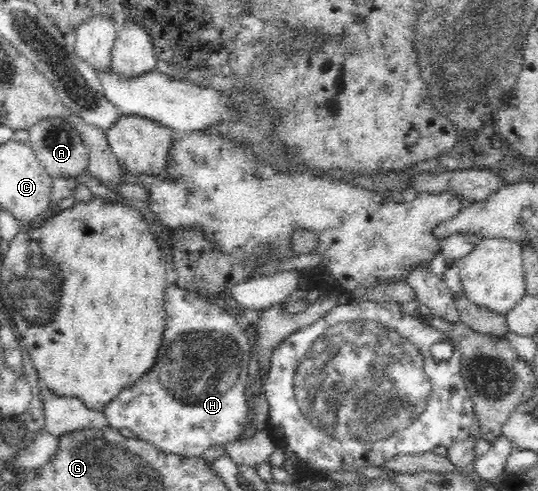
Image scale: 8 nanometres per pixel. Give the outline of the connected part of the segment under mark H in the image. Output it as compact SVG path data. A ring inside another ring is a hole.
M170 285L167 288L164 300L164 309L166 314L166 323L163 327L163 336L159 345L154 365L149 368L135 384L123 387L115 398L112 398L107 404L102 406L100 413L107 419L107 422L116 429L129 428L135 436L142 441L151 443L155 448L167 454L176 454L183 457L203 457L204 450L211 445L227 444L241 438L244 422L246 419L248 404L244 390L248 383L248 369L250 358L253 353L253 345L249 329L242 322L227 310L222 303L207 301L192 292L183 292L180 288Z

